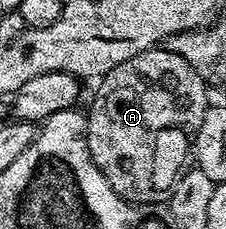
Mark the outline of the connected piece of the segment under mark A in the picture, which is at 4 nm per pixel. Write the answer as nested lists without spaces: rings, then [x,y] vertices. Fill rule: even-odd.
[[[156,46],[137,54],[109,70],[98,81],[100,92],[96,94],[91,109],[86,109],[87,145],[89,154],[109,182],[115,193],[132,206],[155,206],[158,200],[166,201],[177,177],[184,171],[181,161],[189,156],[193,138],[201,126],[209,107],[209,85],[185,58],[166,46]]]

